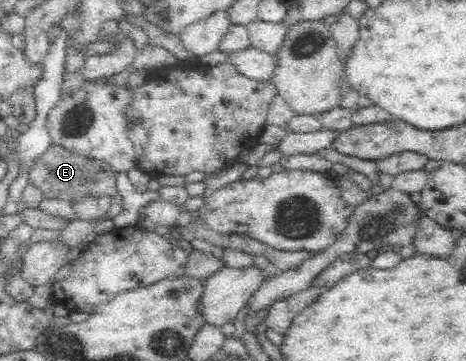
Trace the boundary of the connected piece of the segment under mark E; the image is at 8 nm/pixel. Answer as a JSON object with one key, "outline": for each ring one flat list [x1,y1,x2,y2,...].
{"outline":[[52,142,44,153,33,159,25,176,30,185,37,187,43,193,44,198,64,199,68,203,76,203,88,197,115,197,117,175,108,160,92,158]]}

